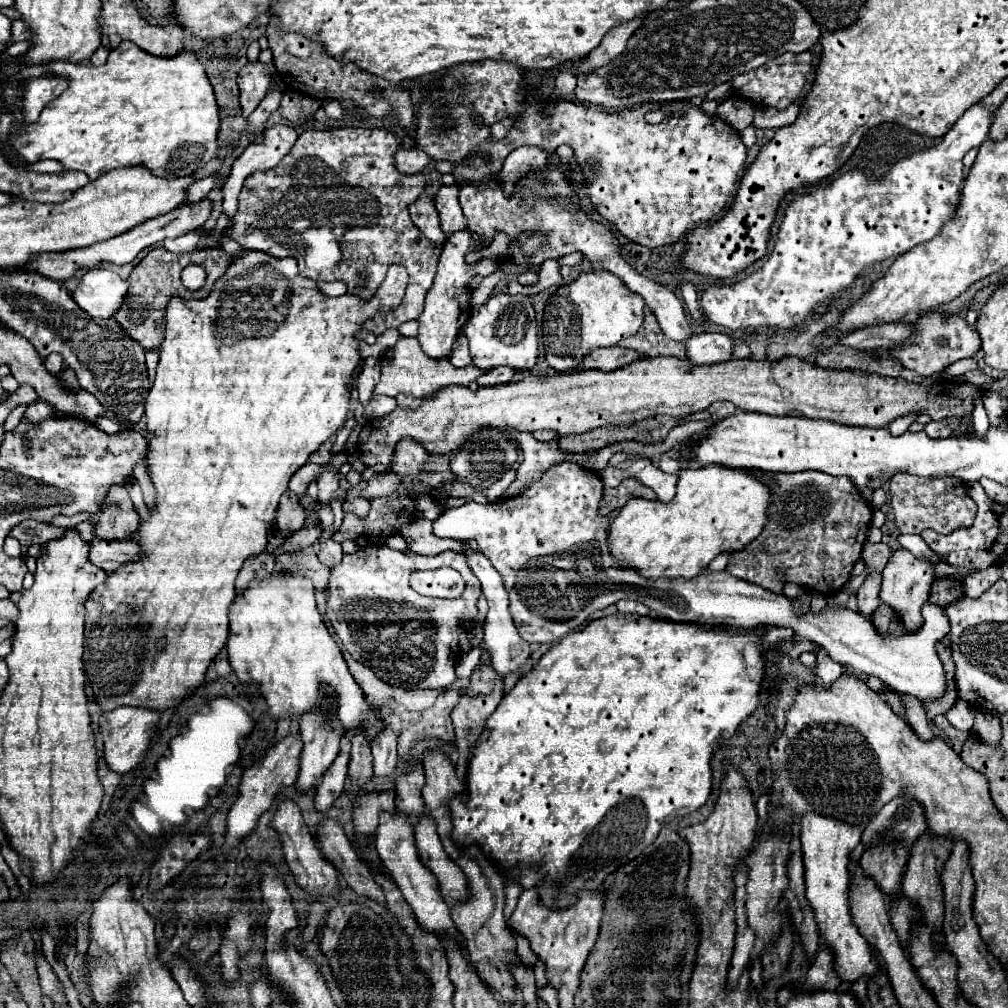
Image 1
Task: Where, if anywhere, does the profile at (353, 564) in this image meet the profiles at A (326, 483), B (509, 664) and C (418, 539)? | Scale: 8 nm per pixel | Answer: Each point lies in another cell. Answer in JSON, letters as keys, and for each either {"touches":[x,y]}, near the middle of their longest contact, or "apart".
{"A":"apart","B":{"touches":[472,571]},"C":{"touches":[435,554]}}

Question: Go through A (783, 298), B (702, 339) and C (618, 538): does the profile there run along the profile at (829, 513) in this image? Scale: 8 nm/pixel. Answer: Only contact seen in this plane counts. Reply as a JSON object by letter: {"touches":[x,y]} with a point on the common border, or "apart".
{"A":"apart","B":"apart","C":{"touches":[763,526]}}

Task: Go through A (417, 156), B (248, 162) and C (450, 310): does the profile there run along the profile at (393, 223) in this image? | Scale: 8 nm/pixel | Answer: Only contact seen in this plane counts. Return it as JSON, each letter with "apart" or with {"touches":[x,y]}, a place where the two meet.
{"A":{"touches":[398,169]},"B":{"touches":[261,170]},"C":{"touches":[432,282]}}

